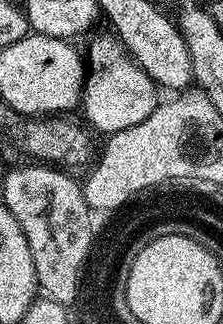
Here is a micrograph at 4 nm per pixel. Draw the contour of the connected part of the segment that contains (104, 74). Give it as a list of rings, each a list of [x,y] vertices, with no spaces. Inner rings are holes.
[[[100,42],[98,50],[94,53],[94,66],[89,66],[88,76],[82,88],[80,109],[86,112],[87,119],[102,132],[102,135],[119,133],[128,127],[136,127],[136,123],[144,123],[144,119],[148,119],[148,115],[152,115],[152,111],[160,103],[160,90],[154,80],[133,59],[121,61],[122,55],[124,57],[121,48],[113,49],[108,42]]]

